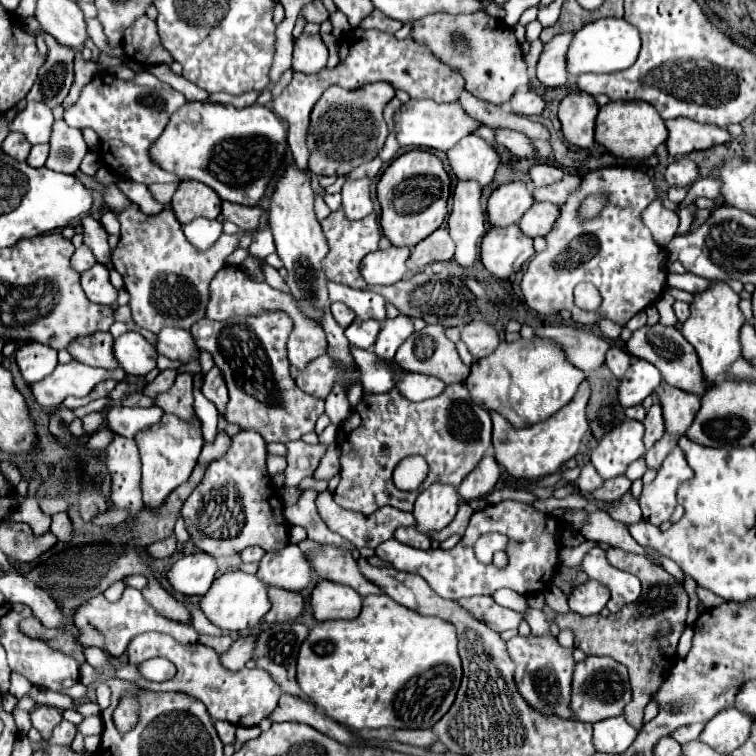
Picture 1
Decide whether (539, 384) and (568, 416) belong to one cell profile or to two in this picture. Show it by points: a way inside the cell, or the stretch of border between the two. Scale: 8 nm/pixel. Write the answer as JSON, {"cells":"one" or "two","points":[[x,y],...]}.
{"cells":"two","points":[[490,413],[497,412],[514,428],[525,428],[526,426],[543,422],[556,414],[556,412],[559,412],[572,400],[580,384],[585,379]]}

